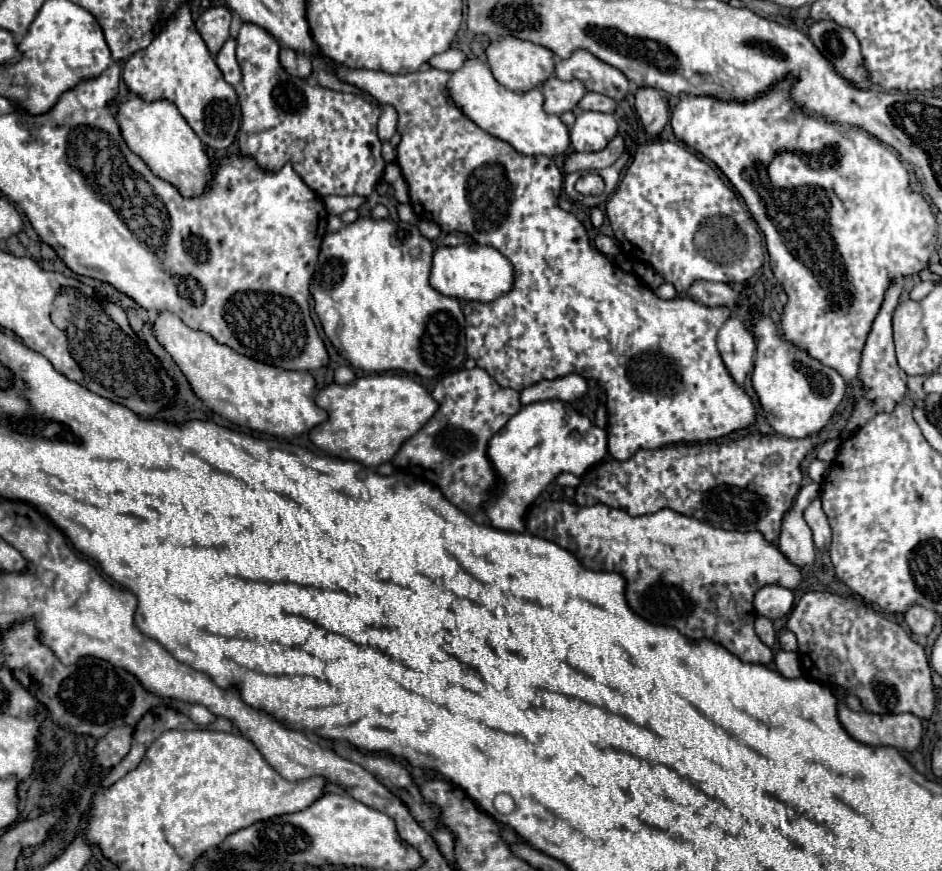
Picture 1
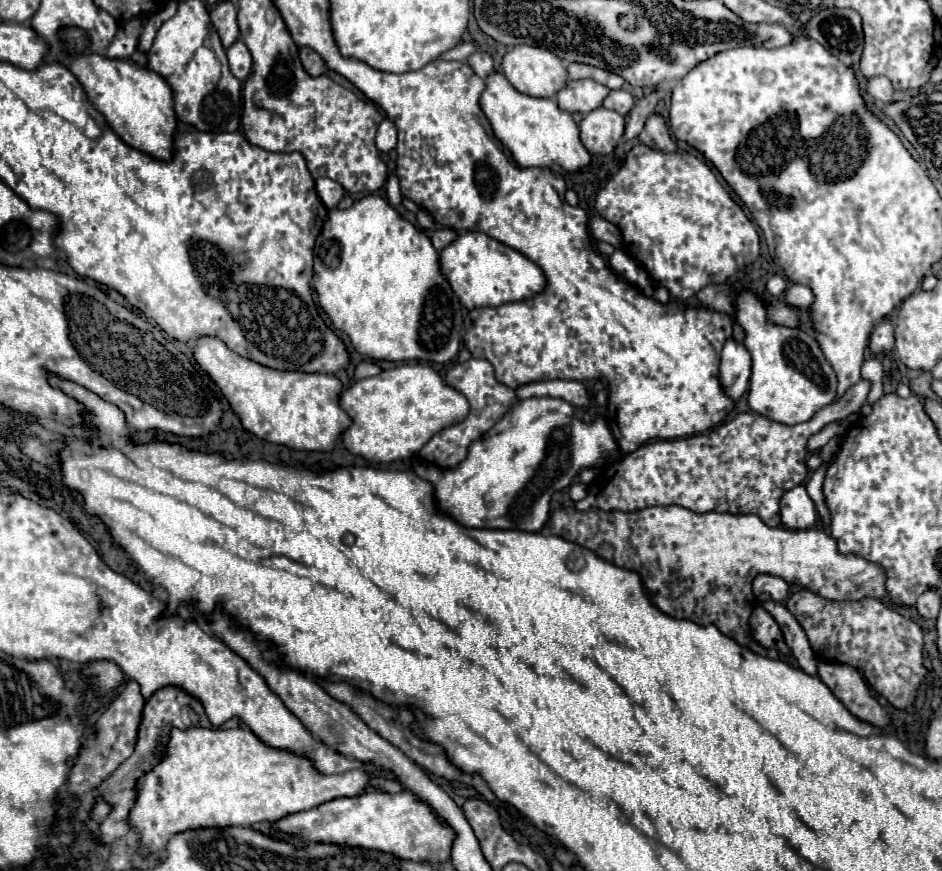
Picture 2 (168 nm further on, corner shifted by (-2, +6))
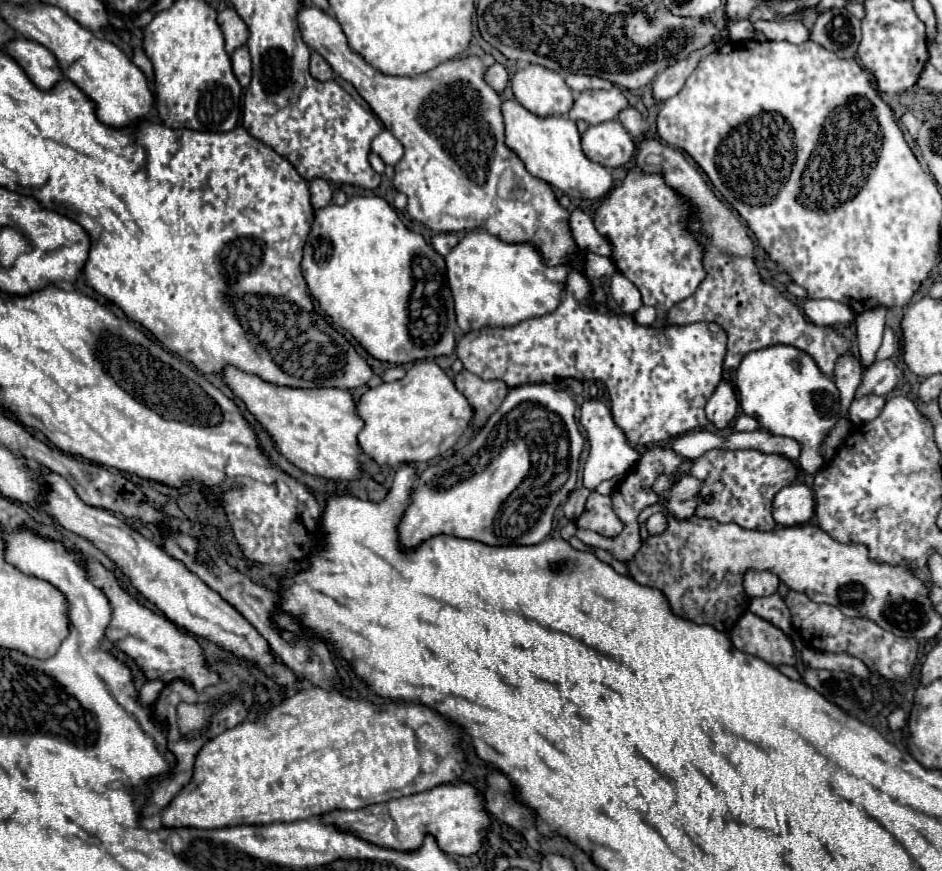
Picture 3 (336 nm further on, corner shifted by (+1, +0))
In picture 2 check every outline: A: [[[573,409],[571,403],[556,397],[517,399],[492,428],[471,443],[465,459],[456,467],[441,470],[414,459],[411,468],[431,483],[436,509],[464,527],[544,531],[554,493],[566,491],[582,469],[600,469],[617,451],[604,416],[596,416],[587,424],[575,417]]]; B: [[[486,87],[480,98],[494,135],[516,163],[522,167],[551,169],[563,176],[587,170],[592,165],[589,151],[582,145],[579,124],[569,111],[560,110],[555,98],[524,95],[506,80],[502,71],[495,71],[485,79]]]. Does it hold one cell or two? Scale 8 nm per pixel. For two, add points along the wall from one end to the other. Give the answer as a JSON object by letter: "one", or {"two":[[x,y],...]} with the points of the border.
{"A":"one","B":"one"}

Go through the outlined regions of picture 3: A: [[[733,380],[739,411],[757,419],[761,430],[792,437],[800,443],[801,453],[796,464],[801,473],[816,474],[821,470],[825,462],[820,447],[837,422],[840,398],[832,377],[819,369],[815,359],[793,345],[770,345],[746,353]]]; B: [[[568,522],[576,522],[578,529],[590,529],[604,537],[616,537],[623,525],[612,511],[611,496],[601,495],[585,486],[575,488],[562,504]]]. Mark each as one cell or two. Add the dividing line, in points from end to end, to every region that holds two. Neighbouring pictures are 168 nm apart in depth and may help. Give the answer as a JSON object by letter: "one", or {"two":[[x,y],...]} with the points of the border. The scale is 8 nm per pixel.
{"A":"one","B":{"two":[[592,490],[585,500],[583,510],[575,519],[576,521]]}}

